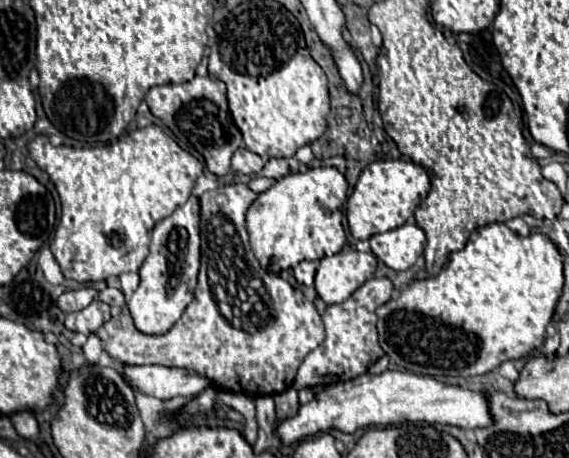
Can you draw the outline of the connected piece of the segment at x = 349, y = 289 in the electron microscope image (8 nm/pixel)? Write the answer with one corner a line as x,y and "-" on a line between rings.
345,245
337,255
323,257
319,261
315,275
317,295
327,305
343,303
355,289
373,277
375,267
377,259
371,255
371,251
359,253

